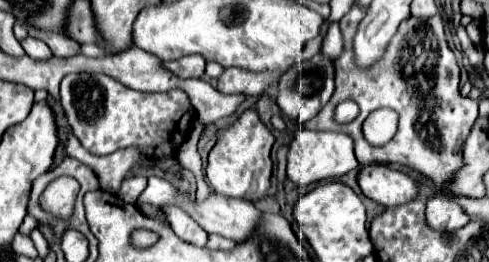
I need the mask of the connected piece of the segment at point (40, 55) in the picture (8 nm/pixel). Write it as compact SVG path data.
M27 37L25 41L21 41L21 45L23 45L25 53L27 53L29 57L33 57L33 59L51 59L51 57L53 57L51 49L49 49L49 47L47 47L47 43L45 43L45 41L41 41L41 39Z

